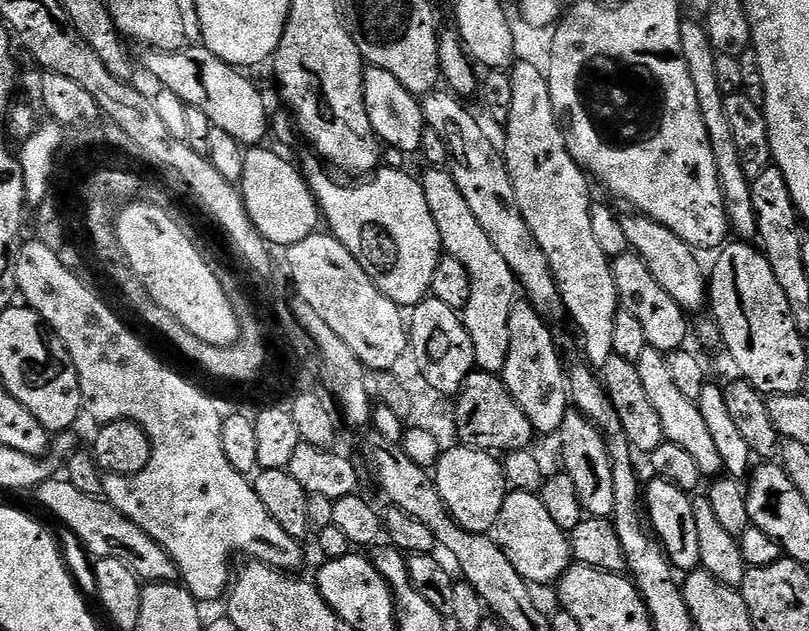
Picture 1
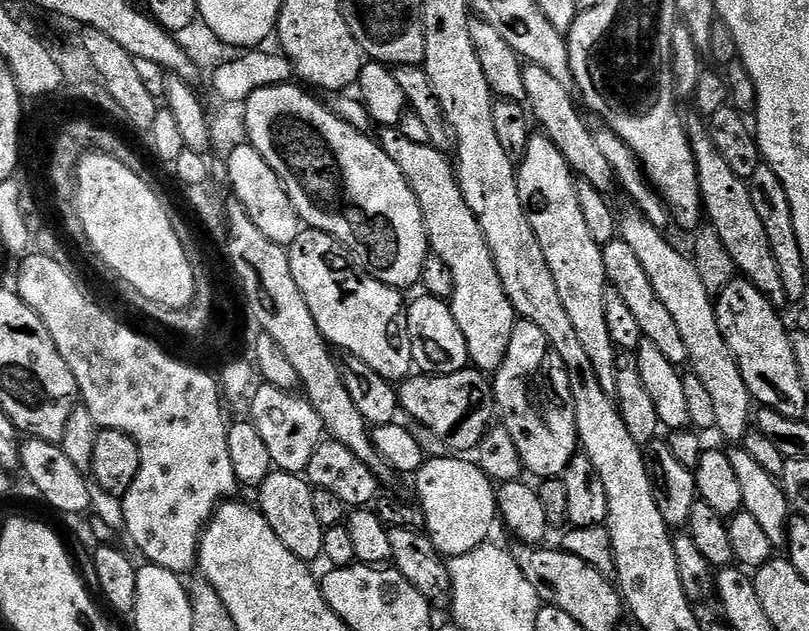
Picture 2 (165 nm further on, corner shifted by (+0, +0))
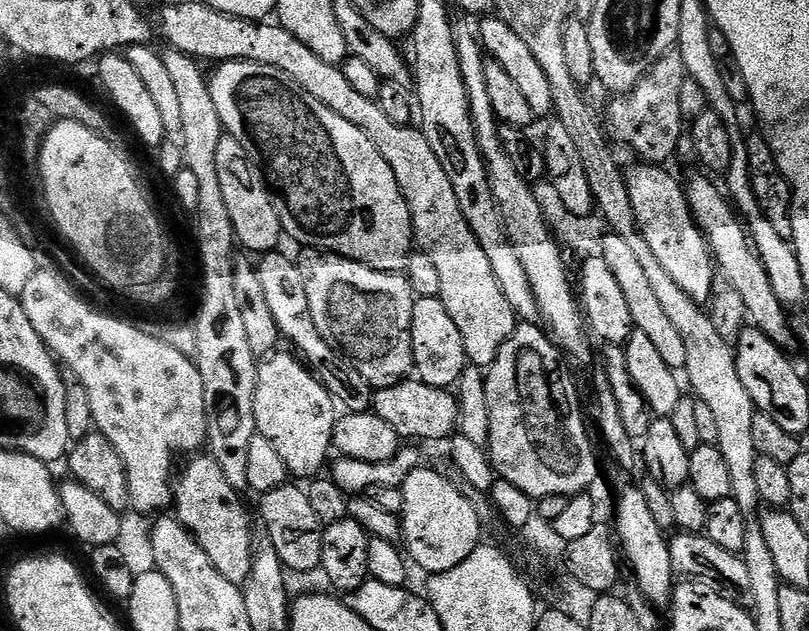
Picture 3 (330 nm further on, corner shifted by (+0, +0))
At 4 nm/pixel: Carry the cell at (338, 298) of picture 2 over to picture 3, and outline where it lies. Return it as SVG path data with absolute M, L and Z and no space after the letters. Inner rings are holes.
M312 250L307 254L298 267L318 334L351 362L373 389L399 384L414 368L412 315L417 297L412 295L407 275L380 272L334 252Z

